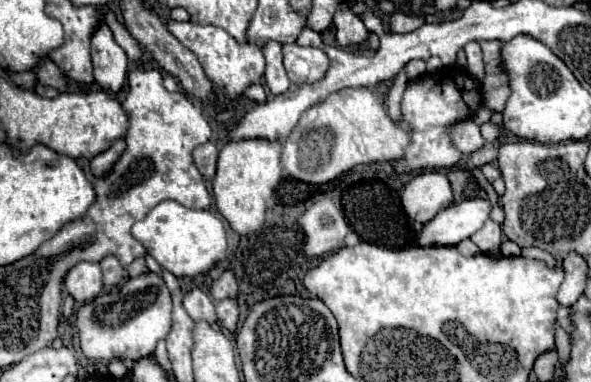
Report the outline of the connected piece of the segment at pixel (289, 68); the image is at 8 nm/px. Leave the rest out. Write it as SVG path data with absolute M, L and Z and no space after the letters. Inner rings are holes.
M290 43L282 47L284 69L292 83L314 83L328 69L328 57L322 49Z

